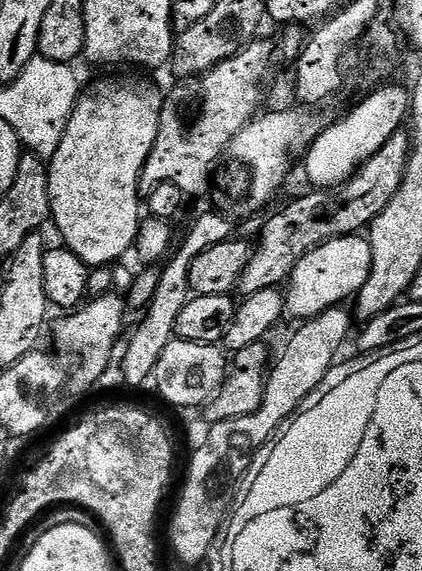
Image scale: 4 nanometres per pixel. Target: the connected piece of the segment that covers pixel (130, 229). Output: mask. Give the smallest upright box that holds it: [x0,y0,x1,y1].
[47,76,165,269]

